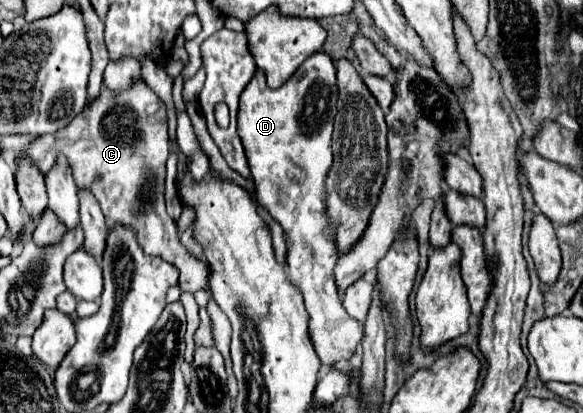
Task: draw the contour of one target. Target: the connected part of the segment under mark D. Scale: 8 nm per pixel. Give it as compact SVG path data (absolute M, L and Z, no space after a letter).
M316 52L278 90L270 90L264 74L256 70L254 78L240 94L237 114L237 132L252 170L256 198L286 234L288 279L302 292L304 306L310 316L310 340L320 360L330 366L338 360L350 360L356 352L358 342L362 340L362 326L356 320L366 320L372 300L372 284L366 280L356 280L344 292L344 300L340 300L334 284L338 246L336 242L330 242L330 234L336 230L326 214L324 180L332 166L330 144L336 102L338 86L334 62L328 54Z

